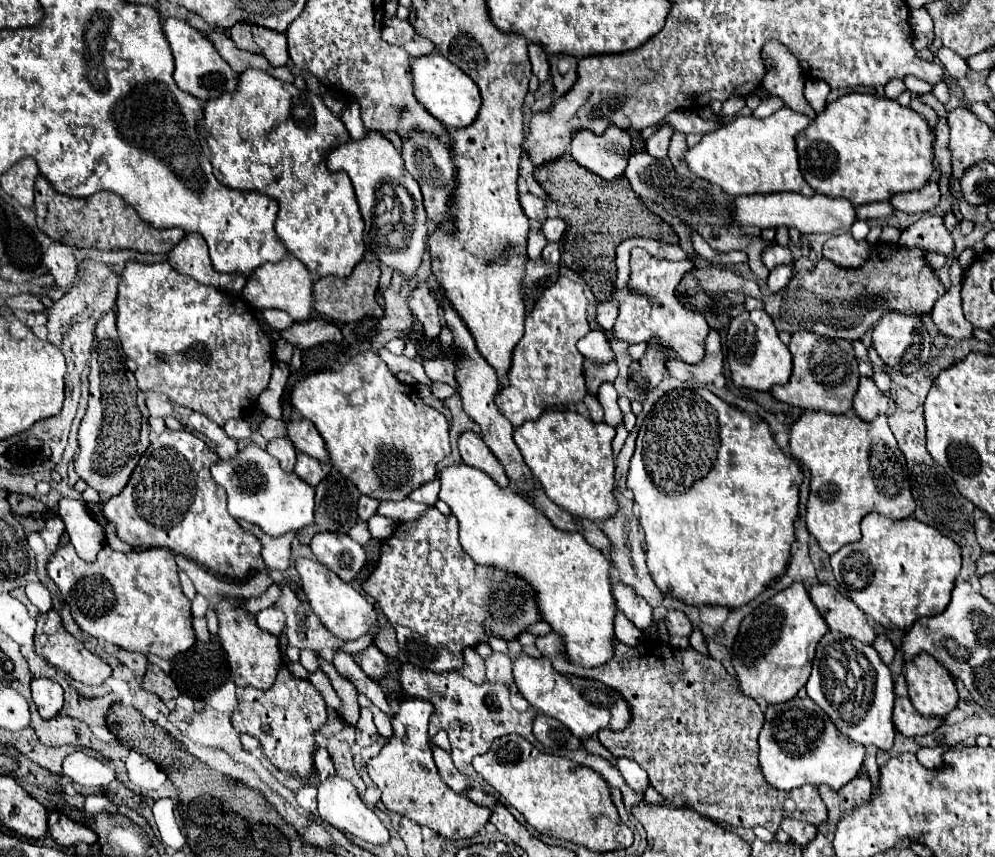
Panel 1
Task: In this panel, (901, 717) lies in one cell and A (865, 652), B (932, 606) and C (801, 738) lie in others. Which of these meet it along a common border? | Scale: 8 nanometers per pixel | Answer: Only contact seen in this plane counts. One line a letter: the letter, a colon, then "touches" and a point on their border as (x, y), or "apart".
A: touches (892, 713)
B: apart
C: apart

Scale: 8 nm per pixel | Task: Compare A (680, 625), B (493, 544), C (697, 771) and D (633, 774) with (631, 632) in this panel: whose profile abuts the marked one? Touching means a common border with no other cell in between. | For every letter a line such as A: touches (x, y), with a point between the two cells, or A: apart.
A: apart
B: touches (614, 625)
C: touches (628, 645)
D: apart

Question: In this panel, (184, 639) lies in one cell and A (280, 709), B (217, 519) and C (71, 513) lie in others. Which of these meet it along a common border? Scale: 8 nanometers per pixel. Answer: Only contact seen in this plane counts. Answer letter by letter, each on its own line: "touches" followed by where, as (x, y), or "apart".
A: apart
B: touches (156, 547)
C: touches (85, 560)

